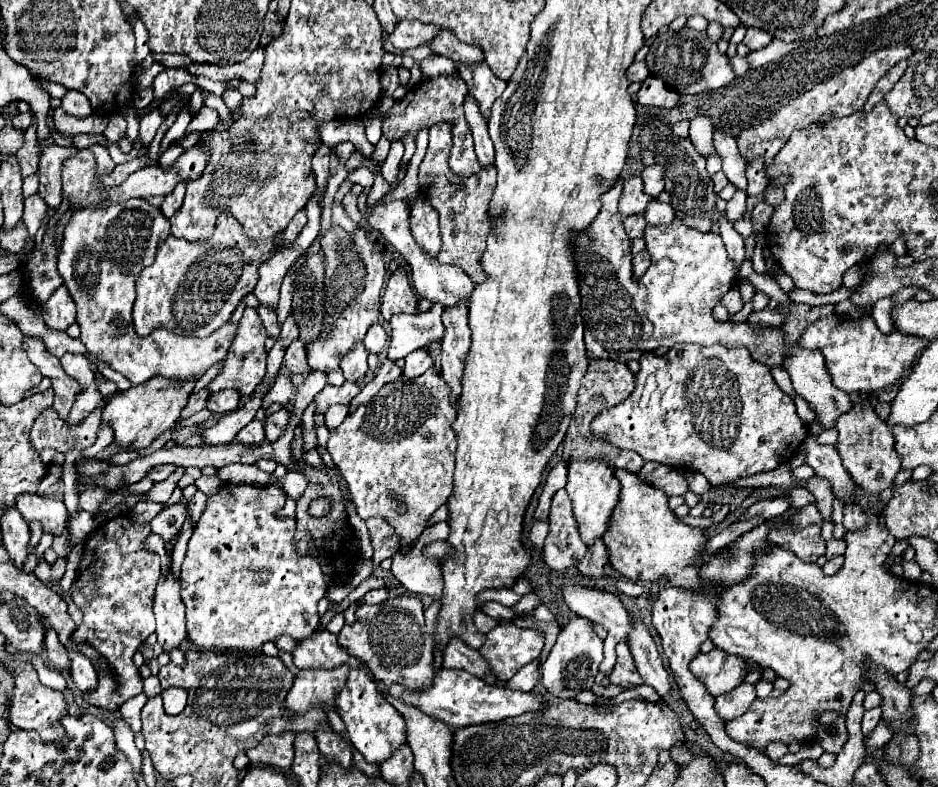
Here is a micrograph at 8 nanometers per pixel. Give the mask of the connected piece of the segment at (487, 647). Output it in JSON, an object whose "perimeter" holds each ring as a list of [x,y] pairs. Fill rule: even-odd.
{"perimeter":[[[499,621],[499,625],[495,629],[491,629],[487,633],[487,641],[485,645],[479,649],[479,653],[483,655],[483,659],[489,663],[491,671],[497,675],[497,679],[501,683],[509,681],[523,665],[531,663],[533,659],[537,659],[541,655],[541,649],[545,645],[545,637],[541,631],[537,629],[521,629],[517,627],[513,621]]]}

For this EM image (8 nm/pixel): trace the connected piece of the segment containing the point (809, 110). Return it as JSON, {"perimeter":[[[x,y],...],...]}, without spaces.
{"perimeter":[[[895,45],[895,47],[885,47],[879,49],[875,53],[871,53],[867,59],[863,59],[861,63],[853,65],[851,69],[841,71],[839,75],[815,85],[813,89],[797,95],[791,103],[787,103],[785,107],[777,109],[769,119],[761,121],[759,125],[745,129],[739,133],[737,137],[737,145],[739,145],[739,153],[745,159],[745,163],[749,165],[753,159],[763,159],[765,169],[769,169],[773,165],[775,155],[781,151],[781,147],[785,145],[785,141],[791,137],[793,131],[803,131],[809,125],[823,125],[827,119],[831,117],[847,117],[851,113],[861,111],[863,103],[867,101],[869,93],[873,91],[875,83],[901,59],[909,57],[913,51],[907,45]]]}

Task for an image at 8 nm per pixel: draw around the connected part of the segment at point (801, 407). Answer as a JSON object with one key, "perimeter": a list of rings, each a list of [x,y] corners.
{"perimeter":[[[797,394],[796,397],[794,398],[794,402],[796,404],[797,413],[799,417],[802,419],[802,421],[806,425],[811,424],[812,421],[815,419],[816,414],[810,408],[808,402],[804,400],[799,394]]]}

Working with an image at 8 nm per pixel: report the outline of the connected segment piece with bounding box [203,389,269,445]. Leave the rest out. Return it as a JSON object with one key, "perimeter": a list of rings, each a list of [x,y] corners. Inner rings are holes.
{"perimeter":[[[265,389],[263,393],[251,397],[245,407],[241,409],[235,409],[233,413],[225,413],[213,427],[209,427],[203,437],[207,441],[207,445],[225,445],[225,443],[231,443],[235,439],[235,433],[245,427],[257,413],[257,409],[261,407],[261,399],[263,395],[267,393],[269,389]]]}

